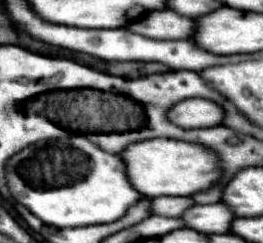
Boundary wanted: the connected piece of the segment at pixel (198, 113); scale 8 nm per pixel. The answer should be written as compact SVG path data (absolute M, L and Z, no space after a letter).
M186 99L176 103L166 119L182 129L200 129L200 127L216 127L224 119L222 109L206 99Z

